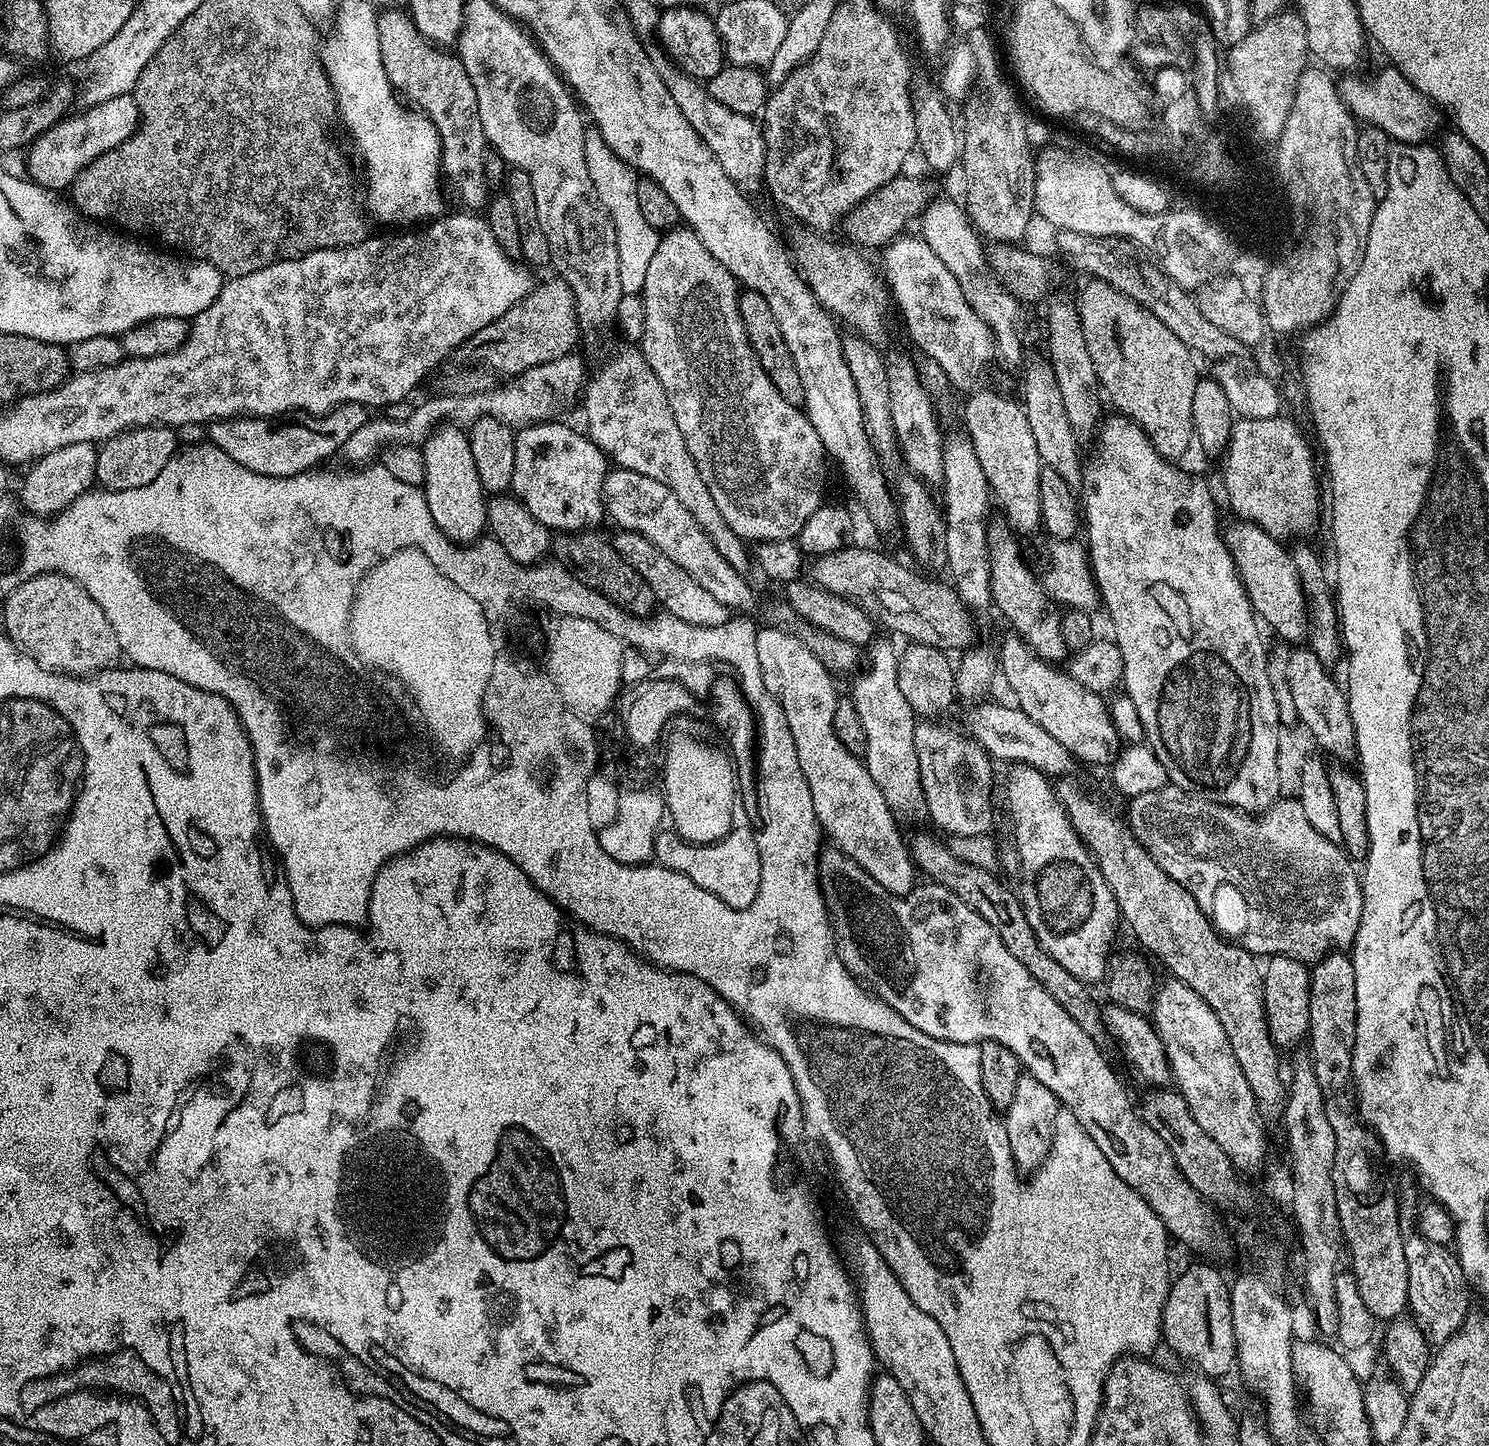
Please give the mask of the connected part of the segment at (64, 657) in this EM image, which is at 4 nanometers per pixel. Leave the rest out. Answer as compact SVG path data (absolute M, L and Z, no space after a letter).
M60 572L21 580L3 604L3 631L42 668L83 678L107 672L121 663L120 643L110 618L106 618L102 606L94 602L92 595L77 580Z

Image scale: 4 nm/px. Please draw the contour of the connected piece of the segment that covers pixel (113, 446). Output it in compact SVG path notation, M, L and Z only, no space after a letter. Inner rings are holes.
M167 426L134 427L103 441L96 453L96 484L101 489L117 492L134 490L154 482L154 478L162 474L166 462L170 462L178 451L176 436L177 433Z

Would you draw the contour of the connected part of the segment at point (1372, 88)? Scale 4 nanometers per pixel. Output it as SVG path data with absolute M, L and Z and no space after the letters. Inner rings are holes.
M1384 66L1369 80L1359 80L1356 74L1339 77L1340 97L1361 125L1385 132L1389 140L1401 144L1422 144L1434 132L1445 127L1446 117L1438 105L1416 89L1395 66Z

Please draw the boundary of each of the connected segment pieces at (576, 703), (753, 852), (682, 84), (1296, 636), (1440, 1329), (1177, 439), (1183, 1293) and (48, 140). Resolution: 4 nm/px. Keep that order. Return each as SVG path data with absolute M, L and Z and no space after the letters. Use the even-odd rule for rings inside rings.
M577 616L561 617L557 621L564 630L576 630L570 634L558 634L550 640L546 654L547 672L561 696L561 700L573 713L587 720L602 715L615 700L622 688L622 658L625 645L612 632L589 619ZM554 644L568 644L568 648L556 648Z
M740 824L713 844L691 844L674 830L662 830L656 836L654 858L661 868L682 874L731 909L748 909L761 888L761 855L757 842L755 831Z
M649 47L648 57L654 62L654 70L658 70L662 82L666 82L670 98L678 102L678 110L682 110L686 122L694 126L698 138L702 138L702 142L706 142L714 158L718 158L722 170L726 170L726 174L735 184L740 185L745 193L752 194L756 187L761 187L766 162L766 146L761 125L753 117L742 116L722 106L722 102L718 102L710 95L701 81L688 76L681 68L676 67L659 47Z
M1239 518L1233 521L1233 524L1223 525L1222 535L1234 558L1234 566L1250 598L1253 612L1265 625L1268 623L1282 639L1289 640L1289 645L1299 645L1308 634L1308 611L1291 551L1256 524Z
M1413 1234L1405 1239L1404 1249L1408 1275L1408 1306L1411 1315L1422 1325L1429 1341L1439 1346L1446 1343L1460 1329L1469 1314L1469 1282L1464 1277L1460 1259L1451 1247L1436 1245L1422 1235Z
M1092 278L1087 283L1080 296L1078 295L1078 311L1082 334L1090 350L1090 359L1094 361L1101 389L1107 395L1108 392L1112 395L1112 404L1116 407L1113 409L1119 415L1127 416L1147 434L1160 456L1173 462L1179 461L1179 456L1186 455L1188 447L1193 447L1194 444L1192 411L1194 386L1198 379L1194 353L1182 346L1176 335L1170 334L1170 330L1166 330L1166 326L1162 326L1162 322L1158 322L1158 318L1154 318L1150 310L1138 306L1138 302L1126 298L1124 294L1101 280Z
M1192 1264L1171 1281L1160 1323L1163 1343L1176 1356L1189 1360L1197 1373L1221 1378L1236 1368L1234 1318L1230 1314L1230 1284L1216 1268Z
M129 94L120 97L112 97L109 101L102 102L100 105L95 105L92 108L85 108L77 114L69 114L55 124L50 130L46 130L33 140L30 147L27 149L28 155L28 173L31 179L57 194L71 189L74 178L78 178L78 174L86 166L90 166L90 162L94 162L94 158L98 158L102 154L106 154L110 150L114 150L118 146L122 146L124 142L129 140L136 133L140 126L140 111L136 105L135 95Z

